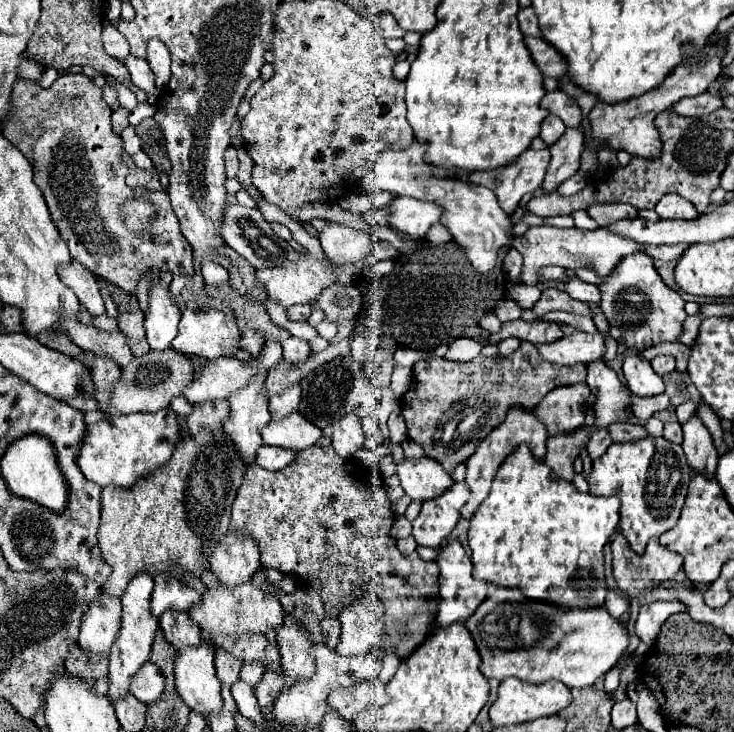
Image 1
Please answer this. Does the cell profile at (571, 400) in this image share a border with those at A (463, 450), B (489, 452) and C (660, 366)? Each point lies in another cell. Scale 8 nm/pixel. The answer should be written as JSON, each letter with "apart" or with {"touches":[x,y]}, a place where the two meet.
{"A":{"touches":[551,390]},"B":{"touches":[541,421]},"C":"apart"}

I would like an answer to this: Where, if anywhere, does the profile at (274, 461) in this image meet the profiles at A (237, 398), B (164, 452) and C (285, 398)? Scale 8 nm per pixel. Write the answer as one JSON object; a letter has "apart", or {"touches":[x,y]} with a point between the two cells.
{"A":{"touches":[256,452]},"B":"apart","C":"apart"}

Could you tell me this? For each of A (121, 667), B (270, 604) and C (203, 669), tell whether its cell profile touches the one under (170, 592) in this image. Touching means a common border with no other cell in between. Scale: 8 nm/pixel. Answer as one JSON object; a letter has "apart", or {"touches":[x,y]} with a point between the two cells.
{"A":{"touches":[150,599]},"B":{"touches":[194,604]},"C":"apart"}

